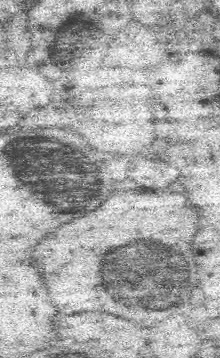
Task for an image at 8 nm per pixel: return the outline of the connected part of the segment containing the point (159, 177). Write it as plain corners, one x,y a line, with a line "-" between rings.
138,159
132,169
130,177
136,181
136,185
146,187
146,189
160,189
168,187
176,179
176,171
170,167
168,161
142,161

